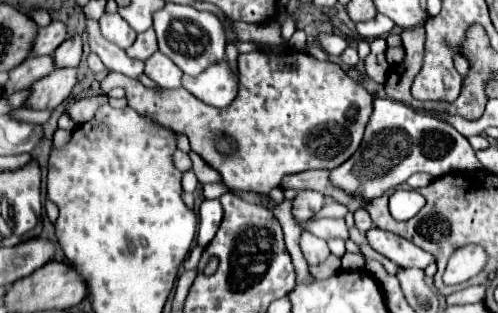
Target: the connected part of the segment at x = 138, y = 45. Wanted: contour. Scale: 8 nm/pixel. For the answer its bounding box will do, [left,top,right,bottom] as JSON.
[126,29,158,61]

